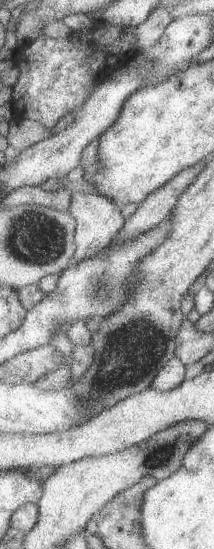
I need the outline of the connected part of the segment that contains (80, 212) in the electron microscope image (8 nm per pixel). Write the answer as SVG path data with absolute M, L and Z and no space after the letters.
M73 192L70 193L72 204L70 214L78 221L78 228L76 232L77 252L74 264L79 264L81 260L87 258L95 258L97 254L105 252L119 237L119 232L125 226L125 216L113 200L102 196L96 192Z

